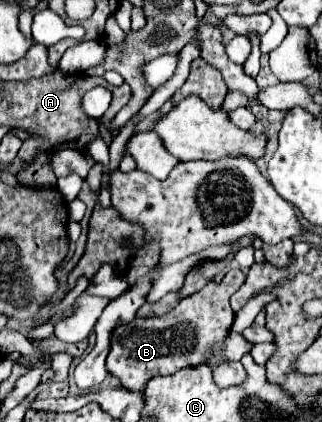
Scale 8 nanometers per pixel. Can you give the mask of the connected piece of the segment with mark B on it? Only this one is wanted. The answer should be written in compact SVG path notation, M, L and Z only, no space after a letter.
M233 269L225 275L221 283L209 281L201 291L189 295L175 307L175 311L169 311L167 315L161 317L135 317L131 323L121 323L119 327L113 329L111 333L111 349L107 355L107 371L115 375L121 385L129 391L143 391L145 383L151 377L157 375L171 375L179 371L181 367L197 367L197 365L209 365L207 363L207 351L209 349L223 349L225 339L229 337L229 329L233 323L233 309L229 305L227 295L231 297L245 281L245 275L241 269Z

